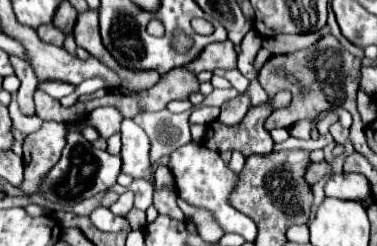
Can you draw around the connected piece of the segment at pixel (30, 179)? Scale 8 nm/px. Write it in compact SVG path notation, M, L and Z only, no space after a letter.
M44 121L42 127L30 133L23 142L24 178L19 189L26 195L38 193L42 177L58 163L60 151L66 145L66 125Z

